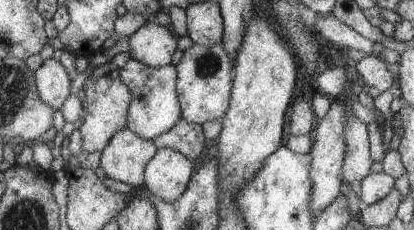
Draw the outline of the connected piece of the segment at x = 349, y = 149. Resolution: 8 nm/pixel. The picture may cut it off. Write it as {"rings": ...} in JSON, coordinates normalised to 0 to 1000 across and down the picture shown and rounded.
{"rings":[[[853,500],[838,509],[833,604],[836,683],[826,726],[826,791],[850,813],[855,787],[872,787],[899,748],[901,691],[886,535]]]}

